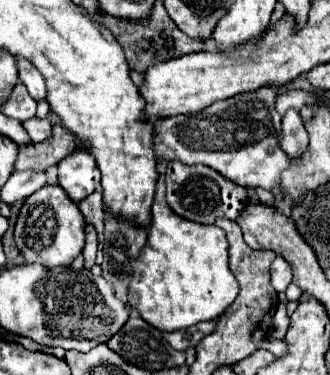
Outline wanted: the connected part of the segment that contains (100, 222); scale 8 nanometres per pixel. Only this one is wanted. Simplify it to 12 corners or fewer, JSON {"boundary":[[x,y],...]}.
{"boundary":[[96,190],[78,204],[86,222],[104,232],[102,194]]}

